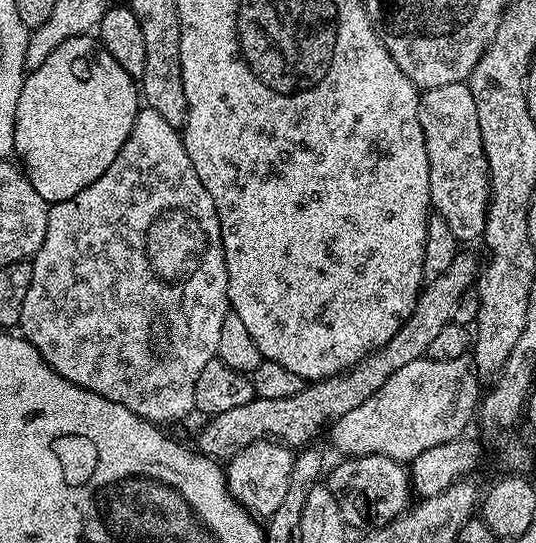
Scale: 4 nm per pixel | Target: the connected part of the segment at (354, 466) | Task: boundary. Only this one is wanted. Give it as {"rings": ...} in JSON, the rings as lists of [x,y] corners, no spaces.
{"rings":[[[384,455],[367,457],[346,457],[325,478],[324,484],[332,491],[347,526],[362,525],[367,521],[370,527],[381,527],[401,517],[411,508],[412,491],[408,469],[403,462],[393,461]]]}

